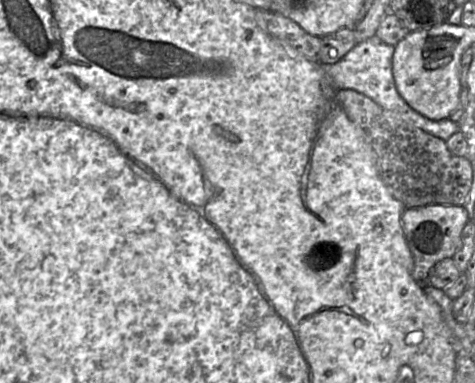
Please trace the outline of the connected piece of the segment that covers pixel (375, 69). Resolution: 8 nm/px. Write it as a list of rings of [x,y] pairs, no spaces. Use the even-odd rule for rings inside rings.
[[[374,35],[365,41],[357,43],[338,62],[323,66],[328,77],[337,89],[356,90],[383,108],[397,113],[415,127],[444,141],[448,140],[454,133],[459,131],[459,126],[456,122],[451,121],[449,118],[435,121],[424,117],[411,108],[397,91],[393,77],[394,50],[393,45],[385,43],[377,35]]]

